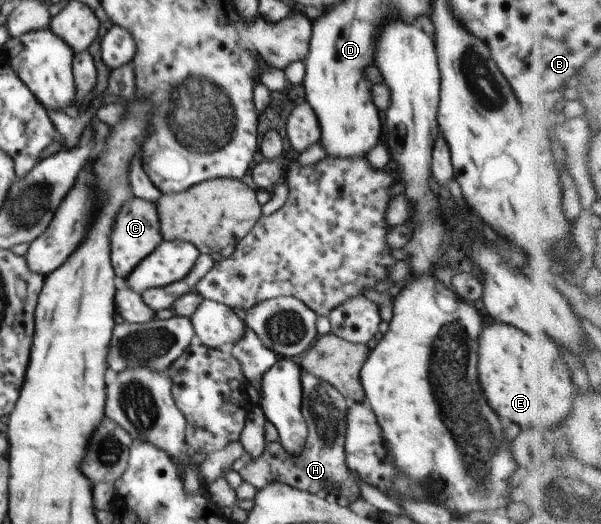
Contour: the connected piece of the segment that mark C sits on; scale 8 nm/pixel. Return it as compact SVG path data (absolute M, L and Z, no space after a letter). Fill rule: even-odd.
M133 197L115 217L115 224L110 234L110 259L116 277L126 279L132 270L149 256L163 242L160 222L155 203Z

